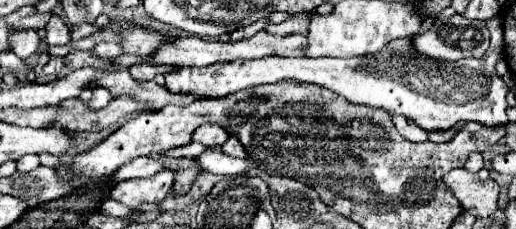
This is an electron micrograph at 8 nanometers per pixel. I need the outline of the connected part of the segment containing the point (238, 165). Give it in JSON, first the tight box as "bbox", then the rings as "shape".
{"bbox":[194,148,248,174],"shape":[[[206,148],[200,156],[194,158],[194,162],[202,168],[208,170],[212,174],[246,174],[248,172],[248,164],[246,160],[240,158],[232,158],[228,154],[224,154],[220,148]]]}

